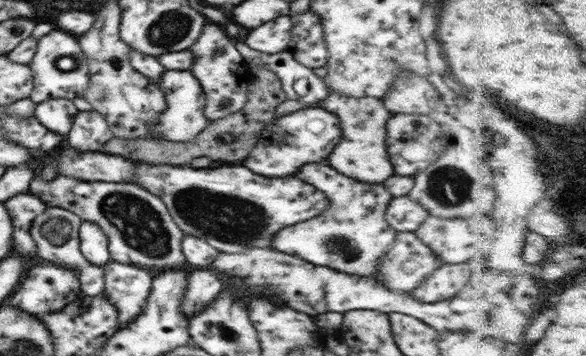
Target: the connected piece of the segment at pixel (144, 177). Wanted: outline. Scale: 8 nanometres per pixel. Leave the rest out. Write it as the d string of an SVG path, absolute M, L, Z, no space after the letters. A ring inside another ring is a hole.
M239 164L217 169L140 165L134 183L164 202L182 232L207 241L220 252L231 254L255 247L272 248L271 241L276 232L322 216L329 211L331 202L322 191L294 175L268 178Z

